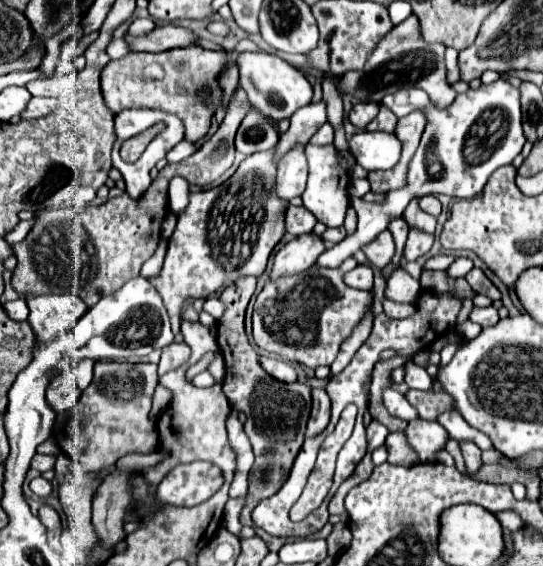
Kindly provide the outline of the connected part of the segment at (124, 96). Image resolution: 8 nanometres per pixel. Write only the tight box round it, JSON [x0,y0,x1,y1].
[102,47,228,141]

